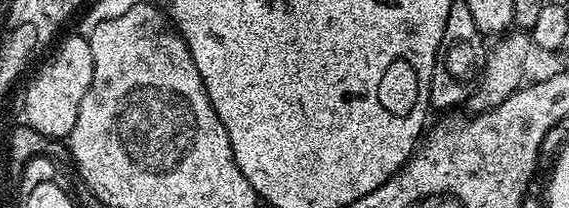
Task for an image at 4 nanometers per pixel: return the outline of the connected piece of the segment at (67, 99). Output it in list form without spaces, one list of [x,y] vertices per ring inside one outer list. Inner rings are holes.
[[[71,34],[59,41],[60,49],[52,56],[49,64],[40,68],[40,73],[28,84],[24,92],[23,123],[28,124],[38,134],[49,136],[51,140],[63,141],[74,130],[78,106],[90,90],[94,78],[94,54],[90,54],[90,42],[86,36]]]

